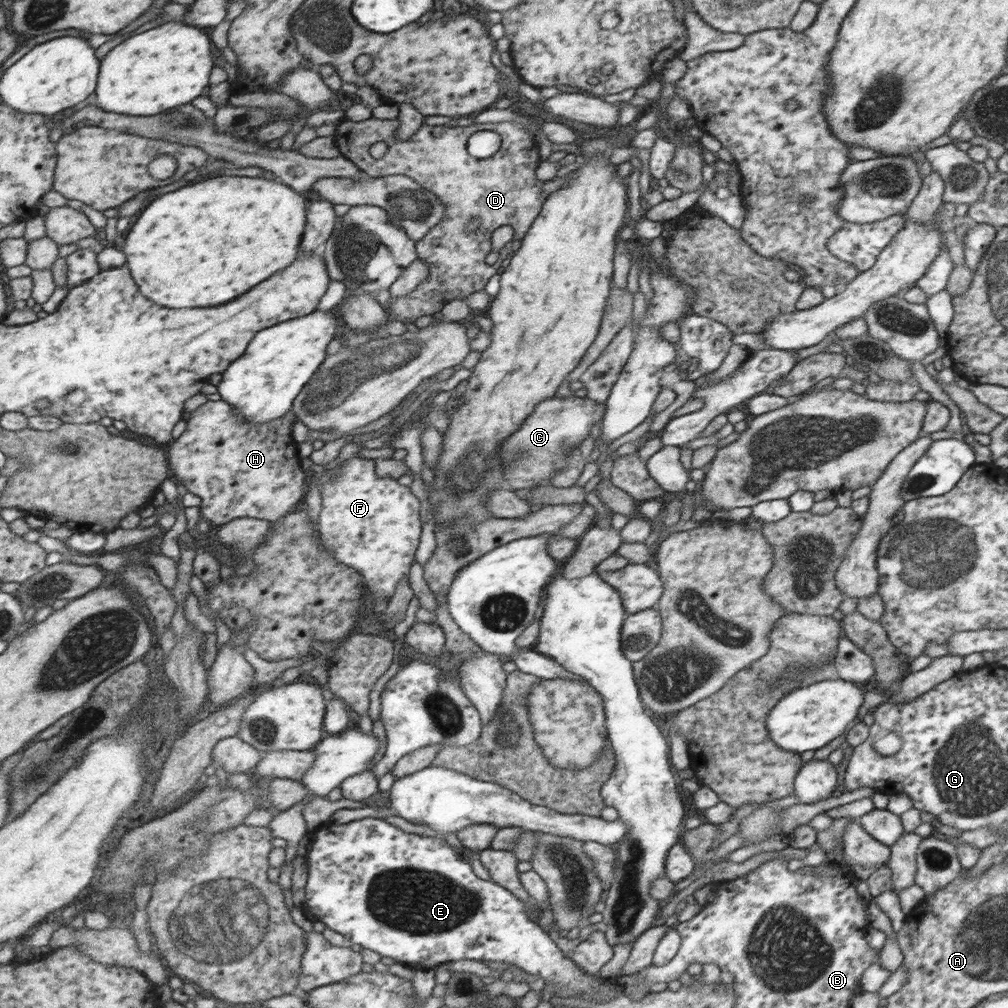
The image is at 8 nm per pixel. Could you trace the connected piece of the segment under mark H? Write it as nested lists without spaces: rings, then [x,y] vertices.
[[[222,398],[218,401],[206,402],[203,406],[199,407],[192,413],[191,417],[187,421],[187,425],[182,434],[166,447],[168,453],[168,461],[170,464],[170,470],[173,472],[177,480],[187,487],[189,492],[196,494],[202,498],[201,508],[199,508],[200,516],[205,521],[215,524],[223,525],[237,518],[257,518],[267,520],[271,522],[277,522],[294,510],[296,502],[299,502],[306,492],[304,491],[304,482],[306,481],[306,472],[302,467],[301,458],[297,454],[298,443],[293,439],[293,424],[296,422],[296,414],[291,410],[285,417],[281,417],[276,421],[261,423],[260,425],[254,425],[249,421],[246,421],[242,414],[238,411],[237,407],[229,404]]]

